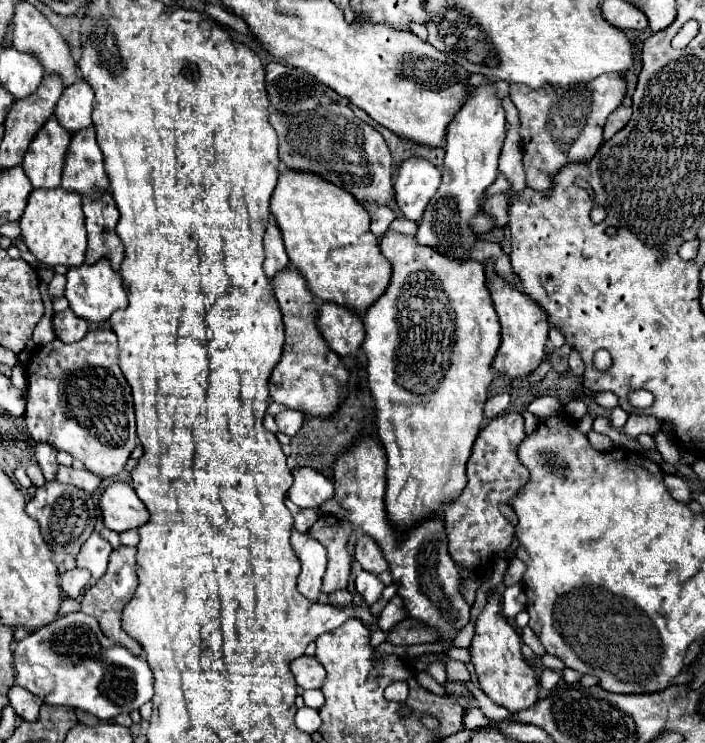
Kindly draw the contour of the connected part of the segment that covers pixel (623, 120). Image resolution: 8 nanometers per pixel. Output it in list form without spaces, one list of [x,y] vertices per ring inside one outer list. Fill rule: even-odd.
[[[619,106],[609,118],[607,118],[607,124],[605,124],[605,132],[603,132],[603,140],[609,140],[613,138],[631,118],[631,108],[629,106]]]

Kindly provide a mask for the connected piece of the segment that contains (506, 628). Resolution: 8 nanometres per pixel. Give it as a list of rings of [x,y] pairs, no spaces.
[[[495,592],[487,594],[487,604],[477,616],[475,622],[475,636],[469,646],[471,662],[475,666],[475,674],[479,680],[481,690],[499,706],[505,706],[509,712],[527,710],[539,700],[539,684],[535,672],[527,666],[521,656],[521,636],[509,626],[501,612],[499,596]]]

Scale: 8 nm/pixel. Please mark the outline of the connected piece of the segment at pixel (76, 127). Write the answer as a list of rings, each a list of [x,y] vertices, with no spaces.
[[[77,80],[73,86],[63,90],[63,96],[59,98],[55,108],[55,118],[67,132],[75,134],[93,124],[91,104],[93,104],[93,90],[87,86],[85,80]]]

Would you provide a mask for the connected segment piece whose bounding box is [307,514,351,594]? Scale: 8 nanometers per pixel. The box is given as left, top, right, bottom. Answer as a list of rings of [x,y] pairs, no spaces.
[[[319,516],[319,520],[307,532],[327,548],[327,570],[323,576],[323,592],[331,594],[335,590],[347,588],[351,574],[351,556],[347,552],[347,540],[351,534],[351,524],[337,516]]]

